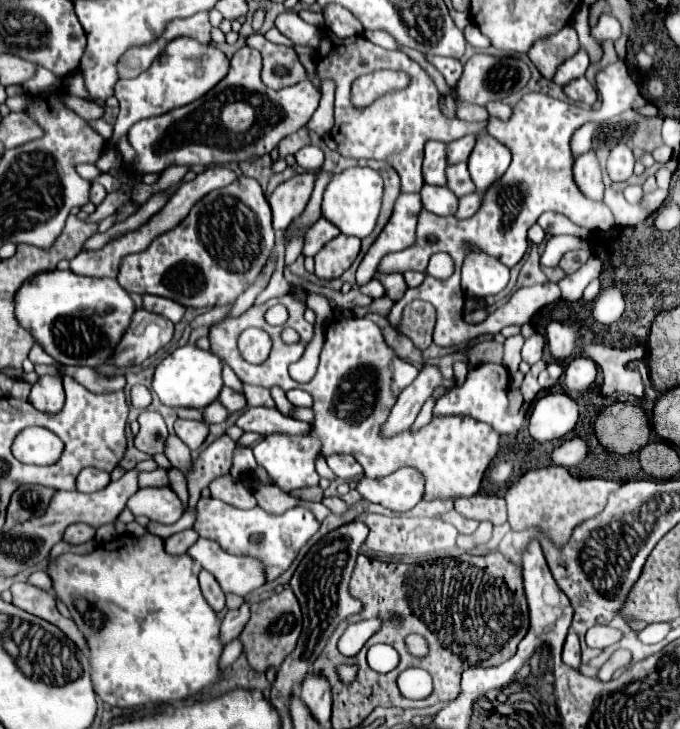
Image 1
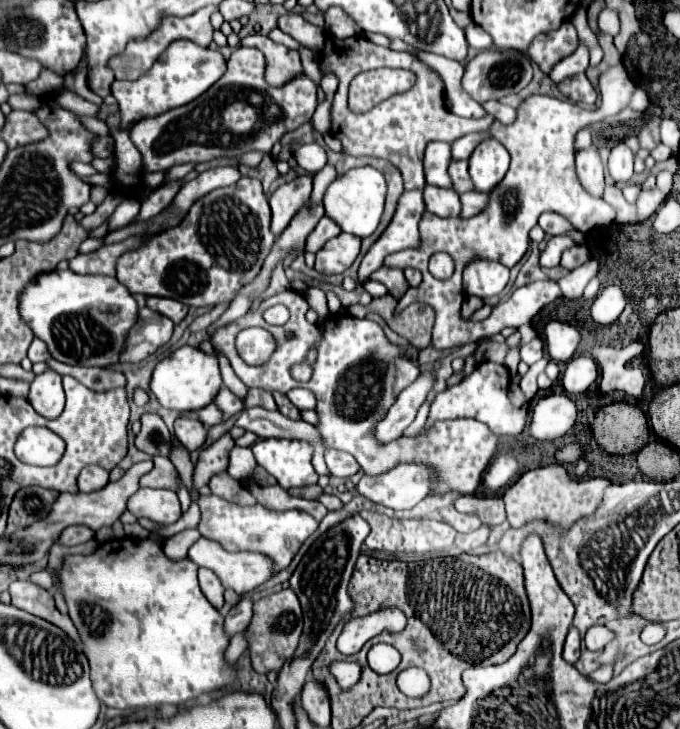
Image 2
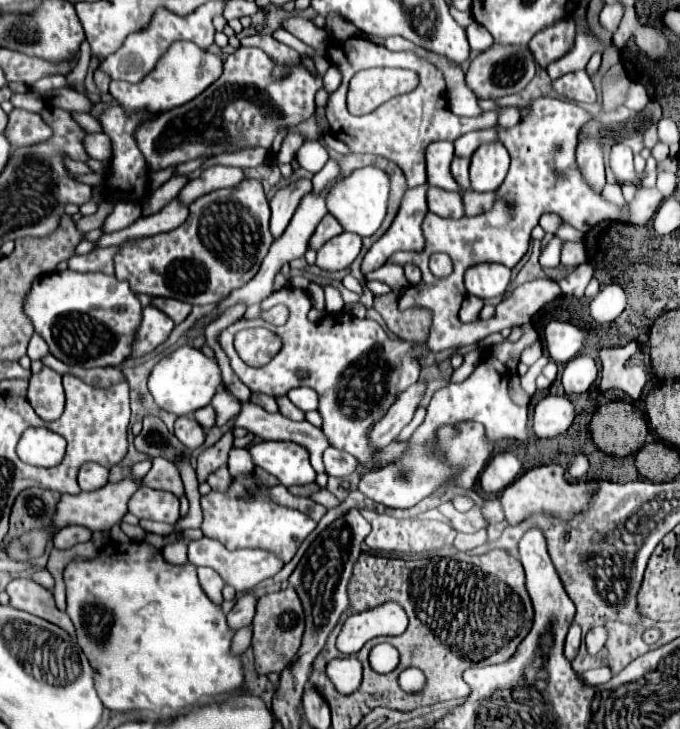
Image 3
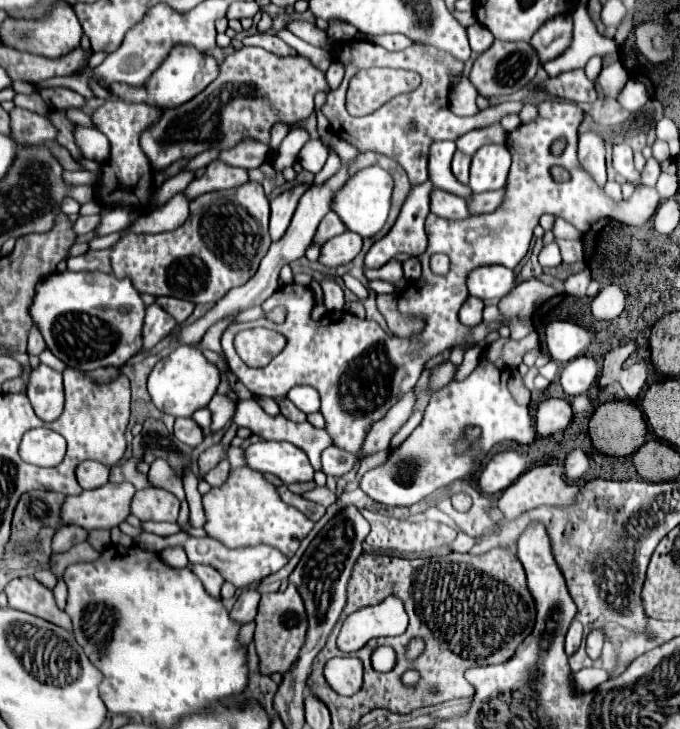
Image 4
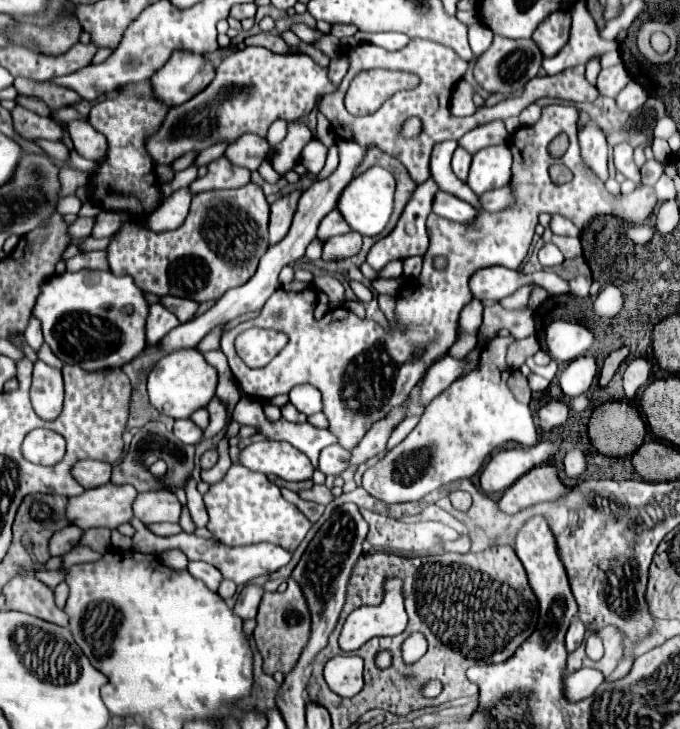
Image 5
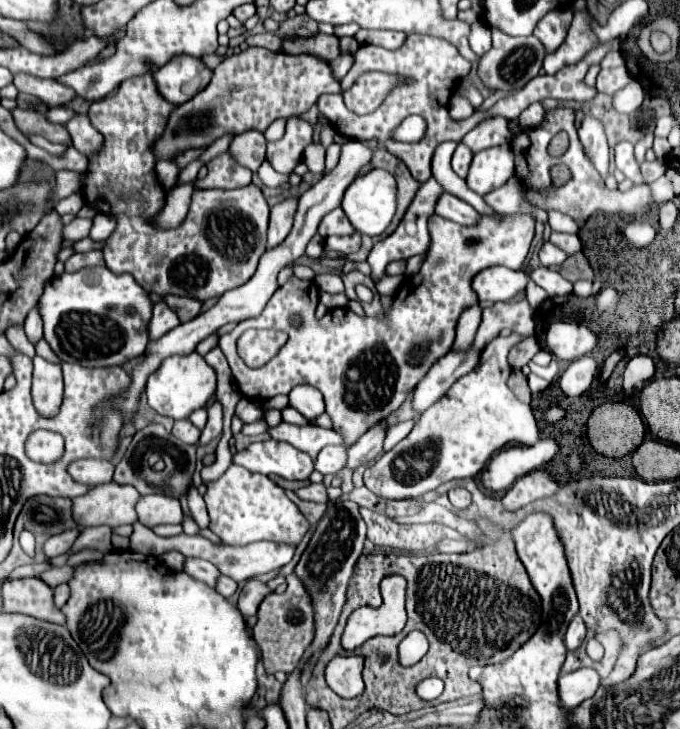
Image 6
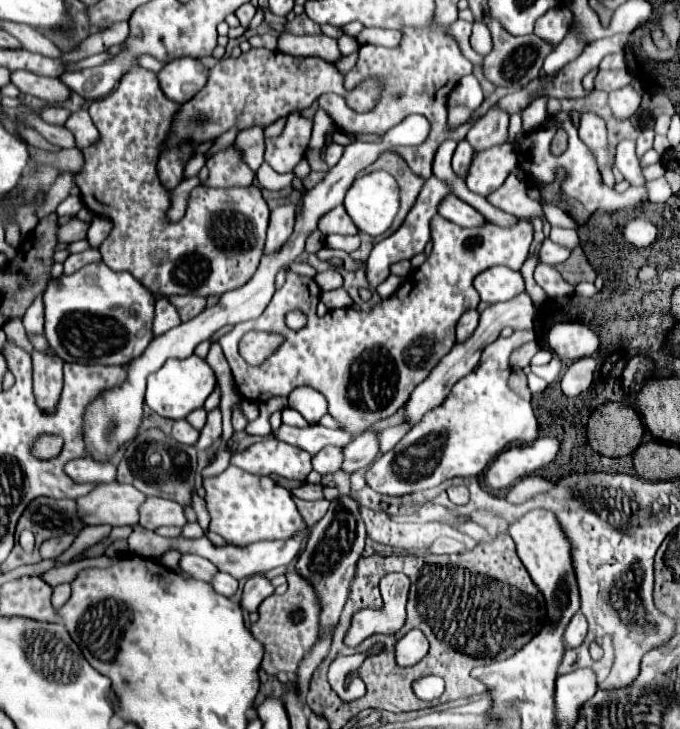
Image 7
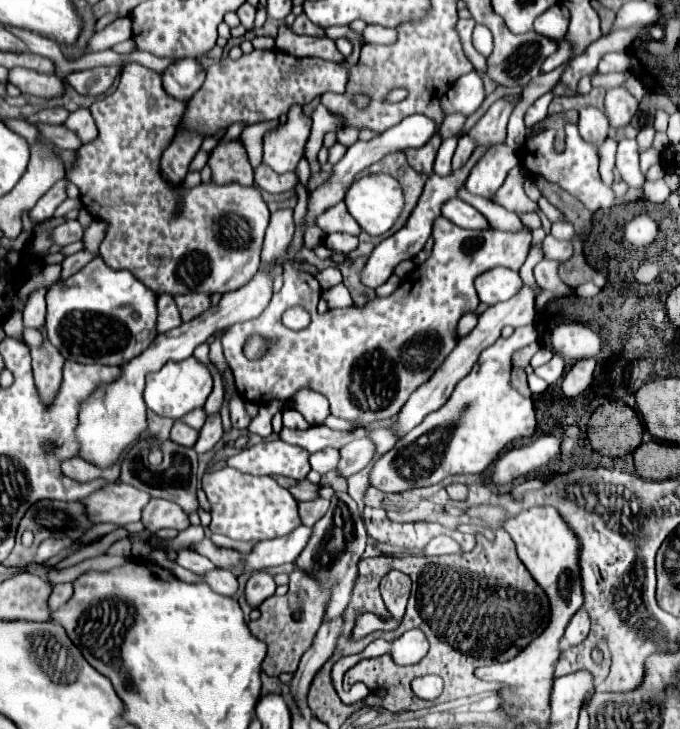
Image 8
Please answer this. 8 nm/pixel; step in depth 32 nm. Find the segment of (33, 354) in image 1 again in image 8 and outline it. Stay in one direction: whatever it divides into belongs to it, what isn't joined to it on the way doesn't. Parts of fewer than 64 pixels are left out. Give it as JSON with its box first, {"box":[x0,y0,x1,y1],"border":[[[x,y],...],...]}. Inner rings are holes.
{"box":[24,288,48,328],"border":[[[36,288],[24,306],[24,324],[30,328],[40,328],[46,314],[46,292],[48,288]]]}

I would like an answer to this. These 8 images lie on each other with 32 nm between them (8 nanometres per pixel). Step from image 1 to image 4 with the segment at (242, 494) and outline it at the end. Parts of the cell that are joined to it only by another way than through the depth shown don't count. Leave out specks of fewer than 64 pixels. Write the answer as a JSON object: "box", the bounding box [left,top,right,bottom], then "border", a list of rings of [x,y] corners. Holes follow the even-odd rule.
{"box":[204,458,230,486],"border":[[[222,458],[220,464],[218,464],[214,470],[210,470],[208,474],[204,474],[204,480],[206,480],[210,486],[220,486],[220,484],[226,480],[228,470],[230,470],[230,462],[228,462],[228,458]]]}

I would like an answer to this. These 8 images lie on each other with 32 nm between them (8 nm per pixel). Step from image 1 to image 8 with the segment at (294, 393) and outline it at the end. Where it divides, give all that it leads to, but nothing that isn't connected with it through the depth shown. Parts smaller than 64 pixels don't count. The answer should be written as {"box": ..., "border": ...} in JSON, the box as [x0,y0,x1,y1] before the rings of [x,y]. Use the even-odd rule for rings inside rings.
{"box":[290,390,330,426],"border":[[[300,390],[292,400],[290,400],[290,406],[294,410],[298,410],[308,424],[316,426],[316,424],[322,424],[328,416],[330,416],[330,406],[328,406],[328,400],[314,392],[314,390]]]}

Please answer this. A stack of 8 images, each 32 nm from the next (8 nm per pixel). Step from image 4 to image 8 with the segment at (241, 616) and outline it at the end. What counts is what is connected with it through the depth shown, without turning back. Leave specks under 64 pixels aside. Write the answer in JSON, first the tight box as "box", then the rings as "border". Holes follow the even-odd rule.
{"box":[246,570,276,608],"border":[[[268,570],[254,572],[246,584],[246,600],[256,608],[262,604],[262,600],[272,596],[274,590],[276,590],[276,582]]]}

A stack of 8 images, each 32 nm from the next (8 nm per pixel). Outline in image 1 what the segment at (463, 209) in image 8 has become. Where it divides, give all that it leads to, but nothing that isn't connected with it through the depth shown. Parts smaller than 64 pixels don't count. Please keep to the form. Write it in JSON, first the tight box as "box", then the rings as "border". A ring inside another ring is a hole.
{"box":[420,184,458,216],"border":[[[424,184],[420,196],[424,208],[436,216],[454,216],[458,210],[458,198],[450,188]]]}

